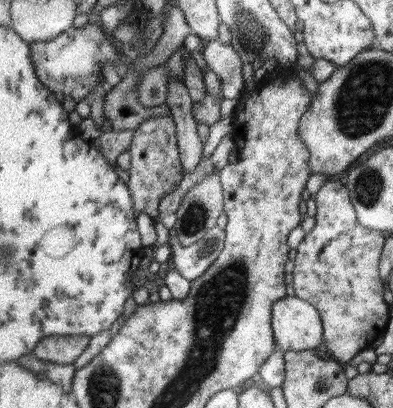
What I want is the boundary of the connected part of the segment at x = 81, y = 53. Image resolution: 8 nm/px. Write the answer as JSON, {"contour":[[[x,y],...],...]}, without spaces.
{"contour":[[[86,23],[81,28],[70,27],[50,41],[34,41],[30,43],[34,70],[42,86],[60,97],[70,96],[79,102],[86,99],[92,90],[103,80],[101,68],[103,62],[119,63],[116,49],[108,38],[104,27]]]}

